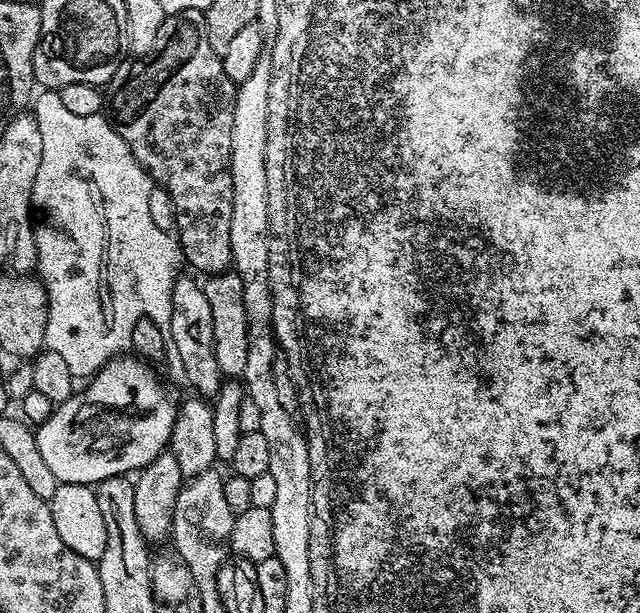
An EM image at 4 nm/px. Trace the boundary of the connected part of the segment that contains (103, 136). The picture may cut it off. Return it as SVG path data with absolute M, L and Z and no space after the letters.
M52 89L41 90L35 96L34 114L38 121L38 129L42 132L42 165L38 165L38 177L34 181L32 209L36 214L34 230L38 275L48 294L48 320L46 321L44 346L47 350L60 354L65 359L66 365L70 365L72 376L77 380L84 381L95 375L101 367L105 367L109 359L115 359L125 354L132 347L132 334L136 332L143 319L148 321L167 320L168 312L172 310L172 284L178 278L178 272L181 270L179 267L182 267L182 252L179 242L173 236L171 239L156 224L156 219L152 216L152 187L154 188L152 176L133 157L126 141L122 141L122 137L112 128L111 122L103 114L94 117L78 117L75 113L69 113L62 105L59 94Z

